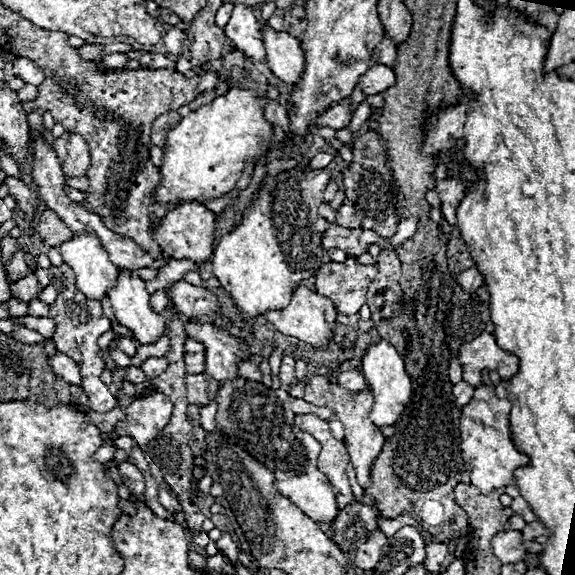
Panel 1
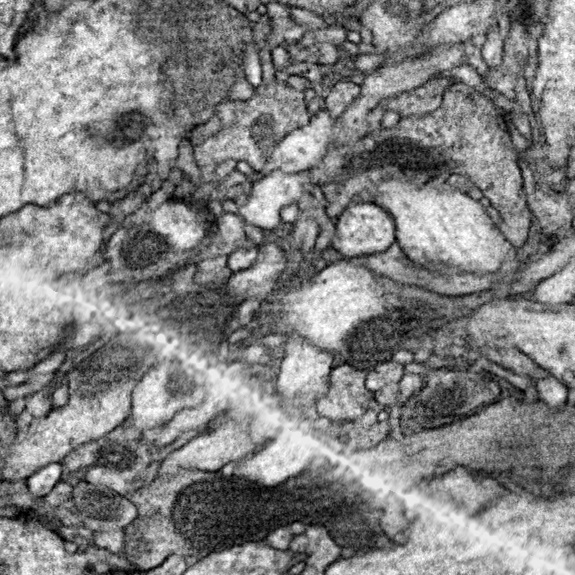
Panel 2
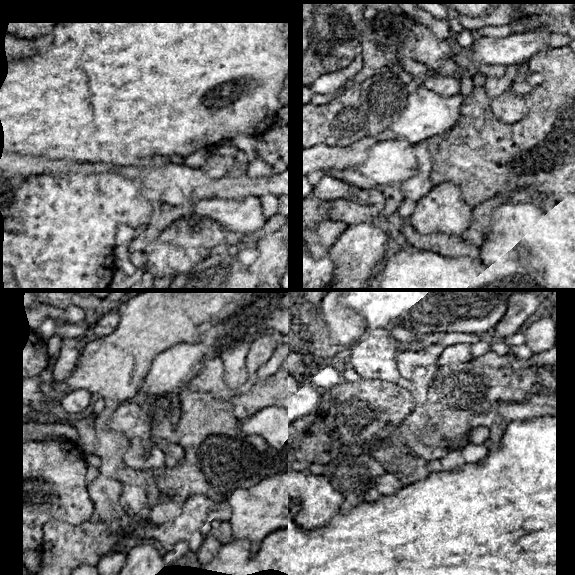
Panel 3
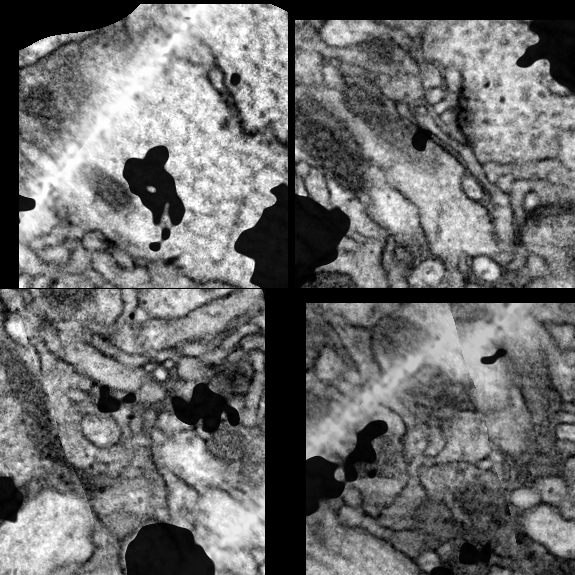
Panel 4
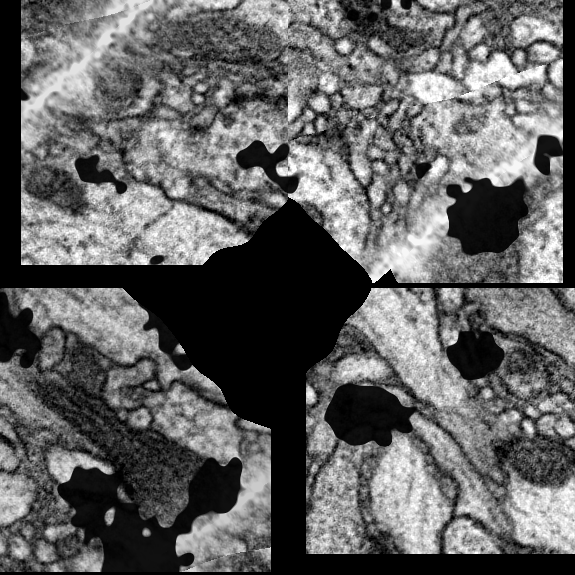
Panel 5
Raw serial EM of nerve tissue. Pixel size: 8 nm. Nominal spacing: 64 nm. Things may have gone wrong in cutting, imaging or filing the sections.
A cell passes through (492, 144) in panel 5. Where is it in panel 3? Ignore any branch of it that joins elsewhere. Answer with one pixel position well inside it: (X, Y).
(365, 111)

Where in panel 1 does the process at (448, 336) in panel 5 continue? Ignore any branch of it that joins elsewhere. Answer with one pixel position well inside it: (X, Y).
(336, 117)

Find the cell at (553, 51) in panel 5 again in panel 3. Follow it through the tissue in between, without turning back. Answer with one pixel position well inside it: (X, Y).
(320, 240)

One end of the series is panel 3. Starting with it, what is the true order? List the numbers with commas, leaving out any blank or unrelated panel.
3, 4, 1, 2, 5

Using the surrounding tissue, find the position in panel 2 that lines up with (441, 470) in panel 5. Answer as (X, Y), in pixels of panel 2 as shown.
(435, 264)

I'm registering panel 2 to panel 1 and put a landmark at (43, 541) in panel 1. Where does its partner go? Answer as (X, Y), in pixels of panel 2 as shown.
(56, 124)

